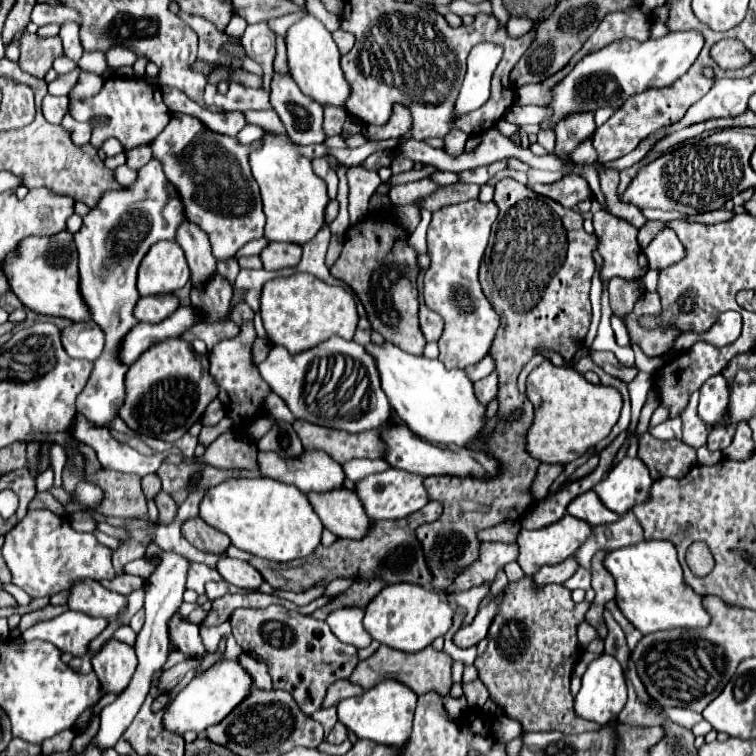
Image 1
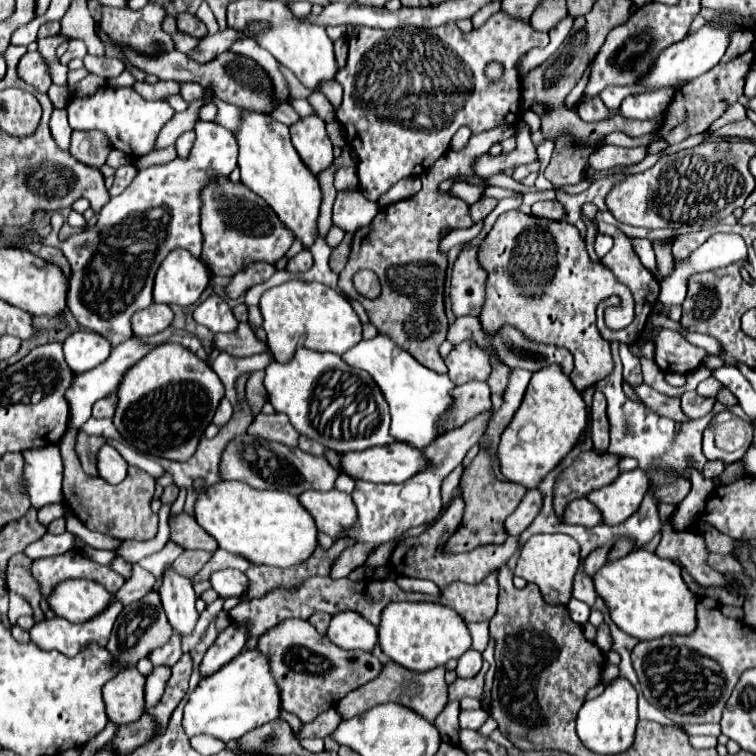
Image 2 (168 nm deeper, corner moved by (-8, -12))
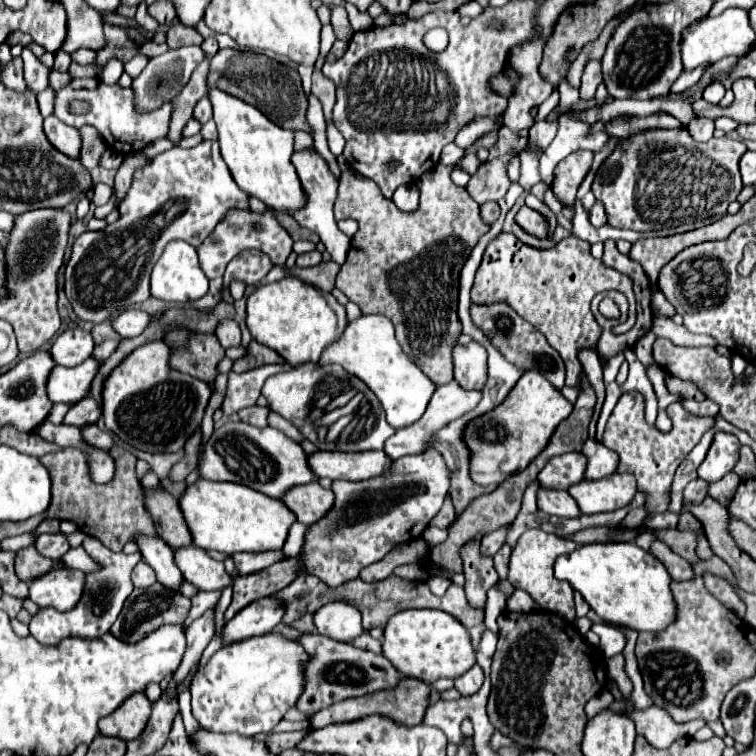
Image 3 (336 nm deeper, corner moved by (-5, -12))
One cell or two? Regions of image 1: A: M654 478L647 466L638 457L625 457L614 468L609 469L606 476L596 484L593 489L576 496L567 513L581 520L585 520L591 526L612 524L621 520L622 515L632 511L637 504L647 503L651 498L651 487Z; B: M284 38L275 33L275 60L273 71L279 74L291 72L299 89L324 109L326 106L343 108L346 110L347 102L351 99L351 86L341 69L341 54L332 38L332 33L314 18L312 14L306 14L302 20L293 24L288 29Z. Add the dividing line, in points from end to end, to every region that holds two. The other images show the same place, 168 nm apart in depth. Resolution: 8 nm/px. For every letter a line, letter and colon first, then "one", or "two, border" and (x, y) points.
A: two, border (593, 489), (605, 506), (621, 515)
B: two, border (284, 38), (287, 68), (289, 70)

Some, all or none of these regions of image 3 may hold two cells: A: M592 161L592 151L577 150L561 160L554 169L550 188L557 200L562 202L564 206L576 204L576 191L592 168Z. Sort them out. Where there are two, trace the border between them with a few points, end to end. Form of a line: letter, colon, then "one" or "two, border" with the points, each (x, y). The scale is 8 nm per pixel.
A: one

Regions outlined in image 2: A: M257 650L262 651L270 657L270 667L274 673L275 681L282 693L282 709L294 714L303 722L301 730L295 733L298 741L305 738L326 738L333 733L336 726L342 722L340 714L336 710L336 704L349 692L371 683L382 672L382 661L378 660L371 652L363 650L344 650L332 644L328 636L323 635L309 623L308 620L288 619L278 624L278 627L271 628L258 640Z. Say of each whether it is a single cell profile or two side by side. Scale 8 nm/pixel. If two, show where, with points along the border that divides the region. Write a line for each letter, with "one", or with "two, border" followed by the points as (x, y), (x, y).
A: two, border (335, 707), (326, 709), (312, 720), (303, 723)

